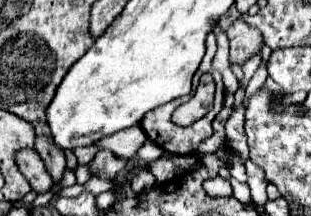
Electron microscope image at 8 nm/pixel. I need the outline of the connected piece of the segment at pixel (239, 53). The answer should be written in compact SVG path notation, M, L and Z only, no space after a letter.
M241 18L235 20L227 28L227 38L229 38L229 46L231 46L231 62L237 62L237 64L243 64L247 58L257 54L263 44L257 28L247 26Z

